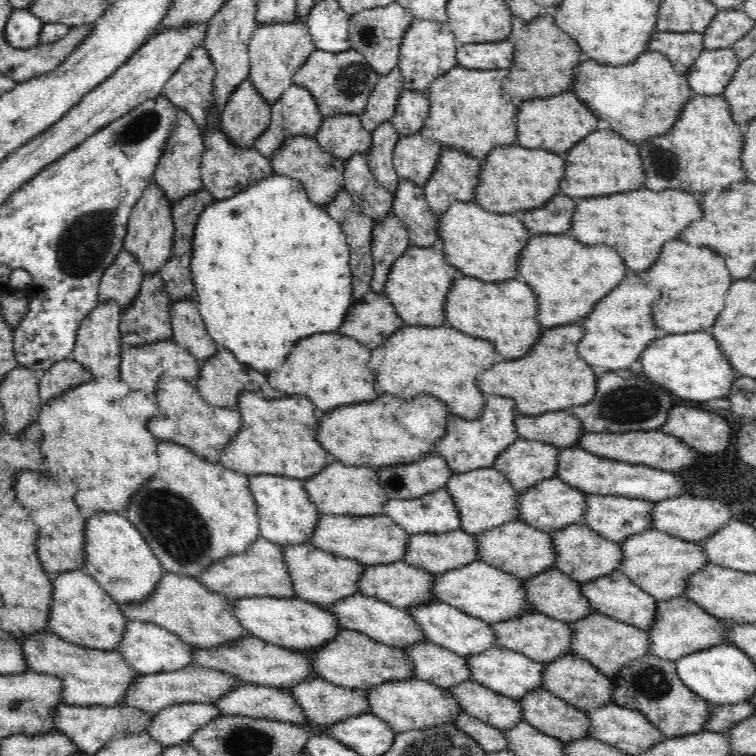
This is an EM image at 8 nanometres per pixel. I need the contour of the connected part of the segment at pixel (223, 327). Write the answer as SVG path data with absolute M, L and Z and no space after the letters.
M274 173L259 181L250 183L242 192L226 198L216 200L204 209L198 217L193 239L191 240L190 272L196 288L195 294L198 299L198 310L206 325L210 337L220 347L224 347L234 355L236 360L243 365L248 365L262 373L280 371L279 368L290 354L291 346L300 342L304 336L318 334L318 332L332 332L336 330L344 320L348 307L354 301L352 294L352 273L350 268L349 244L341 229L340 223L329 216L327 209L320 207L310 200L309 195L298 179Z

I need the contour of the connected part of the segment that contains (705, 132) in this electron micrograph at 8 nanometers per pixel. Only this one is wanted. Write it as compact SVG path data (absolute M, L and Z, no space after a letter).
M692 91L692 98L684 104L674 128L662 136L632 142L640 152L646 174L644 188L666 190L678 188L684 192L722 190L734 182L747 180L742 168L743 138L747 126L734 123L730 107L721 96L701 96Z

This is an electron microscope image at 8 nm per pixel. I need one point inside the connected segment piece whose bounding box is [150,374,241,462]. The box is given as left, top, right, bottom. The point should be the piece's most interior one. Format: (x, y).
(190, 421)

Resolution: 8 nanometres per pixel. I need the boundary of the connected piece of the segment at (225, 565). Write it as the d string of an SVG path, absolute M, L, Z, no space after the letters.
M258 538L250 543L250 550L244 554L226 556L214 562L208 570L204 570L198 578L198 583L216 594L224 594L228 598L237 599L253 596L270 596L271 598L296 598L292 577L286 569L286 559L282 553L282 545Z

